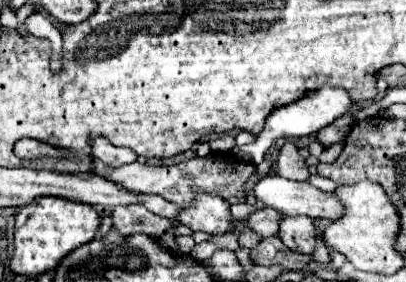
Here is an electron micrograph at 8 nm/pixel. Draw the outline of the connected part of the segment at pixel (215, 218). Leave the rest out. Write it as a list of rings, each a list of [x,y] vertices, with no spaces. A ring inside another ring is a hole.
[[[200,193],[194,205],[182,209],[176,219],[194,231],[206,231],[210,235],[224,235],[236,229],[232,221],[234,217],[230,213],[230,203],[218,195],[208,193]]]

